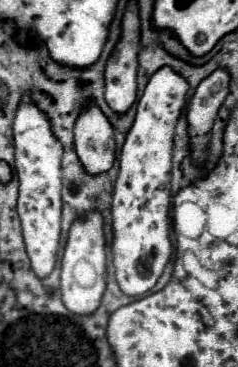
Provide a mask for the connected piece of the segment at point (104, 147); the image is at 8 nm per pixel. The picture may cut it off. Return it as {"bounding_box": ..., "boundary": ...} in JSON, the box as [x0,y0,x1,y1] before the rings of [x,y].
{"bounding_box":[75,103,115,175],"boundary":[[[89,103],[75,121],[75,149],[91,175],[109,171],[115,161],[113,127],[97,103]]]}

